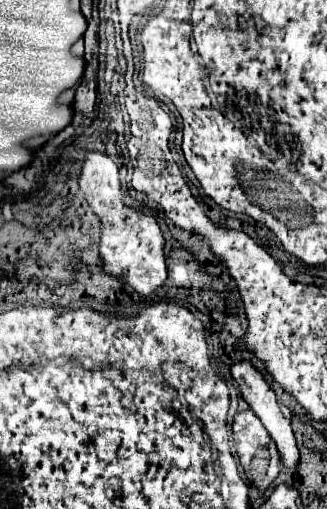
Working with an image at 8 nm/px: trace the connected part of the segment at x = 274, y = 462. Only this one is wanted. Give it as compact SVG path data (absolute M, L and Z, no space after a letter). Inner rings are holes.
M252 410L238 412L234 416L232 432L246 478L260 492L266 492L280 472L276 444L272 442L256 414L252 414Z

